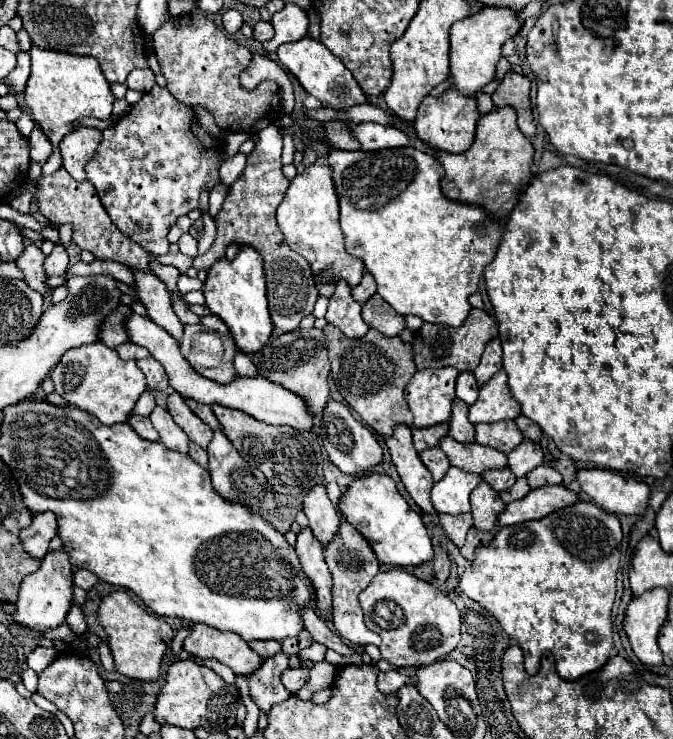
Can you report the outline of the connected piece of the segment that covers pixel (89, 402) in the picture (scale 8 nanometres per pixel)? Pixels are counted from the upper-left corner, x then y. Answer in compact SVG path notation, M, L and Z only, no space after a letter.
M101 341L69 349L53 367L51 379L55 383L55 391L67 403L95 415L103 425L125 423L139 395L147 389L145 375L141 375L141 369L135 365L135 361L121 361L117 351L105 347Z

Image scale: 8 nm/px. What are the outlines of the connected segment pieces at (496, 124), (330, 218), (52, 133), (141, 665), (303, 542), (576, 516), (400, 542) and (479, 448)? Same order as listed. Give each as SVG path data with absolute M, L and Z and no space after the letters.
M513 107L493 109L489 115L479 117L475 141L461 155L449 155L447 151L433 151L433 155L445 169L445 177L441 181L443 195L457 203L477 205L495 219L507 219L517 203L521 187L525 187L531 179L533 145L519 131Z
M327 155L319 157L313 165L309 165L291 181L285 199L277 209L277 225L285 235L287 245L309 261L319 295L331 297L335 291L333 283L337 281L347 281L349 287L355 287L361 281L361 259L347 255L343 247L343 235L339 229L339 201L333 187Z
M33 47L29 55L31 55L31 77L25 89L25 103L31 111L33 121L45 131L47 139L53 145L53 153L42 167L41 177L44 177L53 174L62 166L59 141L73 131L73 125L77 125L83 117L109 119L115 97L109 89L107 79L103 77L97 59L93 57L43 51L37 47Z
M113 591L107 597L103 597L99 605L99 621L109 639L115 671L131 679L155 681L159 677L163 655L175 637L173 629L161 617L137 605L125 591Z
M301 529L295 545L301 571L315 587L315 609L325 617L331 615L331 573L323 559L323 545L309 529Z
M575 503L539 521L503 527L487 547L477 547L473 565L463 573L459 587L467 597L495 615L509 637L515 637L525 653L529 675L539 671L541 653L551 651L561 679L575 681L601 669L613 651L611 607L615 601L615 575L619 569L619 519L593 503Z
M371 473L353 479L347 491L341 495L337 509L343 515L343 519L347 519L347 523L351 523L367 539L367 543L373 545L373 553L377 555L379 563L409 567L433 559L431 539L421 517L401 497L395 481L389 475Z
M443 437L439 447L445 451L449 463L457 469L469 473L483 473L485 469L503 469L507 465L507 455L479 443L457 443L453 437Z

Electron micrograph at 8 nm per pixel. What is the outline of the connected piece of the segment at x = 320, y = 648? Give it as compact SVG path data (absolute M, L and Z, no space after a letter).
M313 642L310 647L301 650L299 656L303 662L310 660L317 663L325 659L326 651L327 648L324 645Z

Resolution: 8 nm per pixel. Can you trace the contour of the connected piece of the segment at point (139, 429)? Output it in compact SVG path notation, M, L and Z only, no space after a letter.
M131 415L129 425L135 429L135 433L147 441L159 441L159 433L155 431L153 423L149 417L141 417L141 415Z

